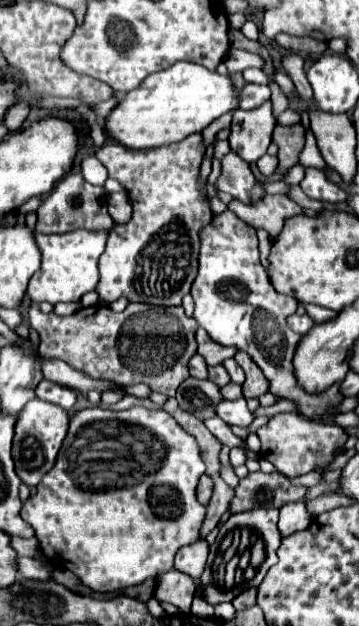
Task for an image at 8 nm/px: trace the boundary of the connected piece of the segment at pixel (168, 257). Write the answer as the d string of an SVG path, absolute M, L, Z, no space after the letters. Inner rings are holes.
M193 133L163 149L133 151L123 149L117 143L97 149L97 159L107 167L109 177L117 179L127 189L133 205L131 221L111 229L107 247L99 259L99 283L95 291L103 305L127 297L129 301L169 307L181 305L183 295L189 293L191 281L197 273L197 231L211 221L211 209L203 201L197 185L203 153L205 147L201 133Z

